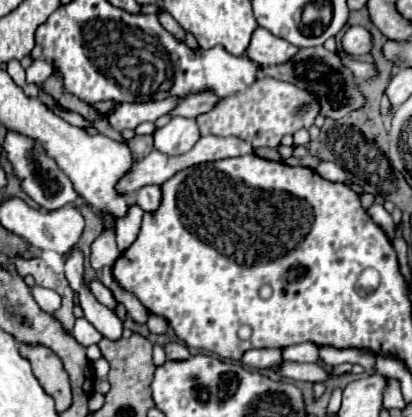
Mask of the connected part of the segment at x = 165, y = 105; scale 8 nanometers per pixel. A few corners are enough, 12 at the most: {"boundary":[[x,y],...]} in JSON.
{"boundary":[[180,97],[122,103],[108,121],[118,131],[136,129],[170,113]]}

